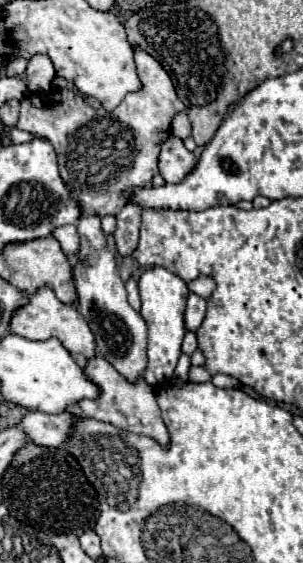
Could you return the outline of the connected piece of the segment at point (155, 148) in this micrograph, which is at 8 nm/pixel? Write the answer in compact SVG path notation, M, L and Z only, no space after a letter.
M136 46L134 62L138 68L138 78L142 82L142 88L134 94L128 94L112 112L94 110L92 106L86 104L86 100L78 92L66 88L56 88L48 94L28 94L20 102L20 120L16 128L30 132L34 138L46 138L54 146L58 154L58 168L62 180L66 182L68 190L74 190L74 198L78 200L82 214L92 212L90 206L104 206L104 216L108 214L116 216L130 200L130 190L150 188L154 174L158 174L160 144L167 139L174 116L186 110L178 100L170 76L156 58L152 58L150 54L146 54L146 50Z

